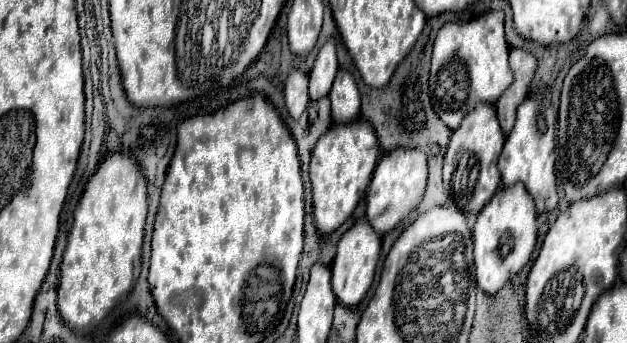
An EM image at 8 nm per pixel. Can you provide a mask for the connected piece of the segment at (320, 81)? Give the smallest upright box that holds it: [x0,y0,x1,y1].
[309,38,339,100]

